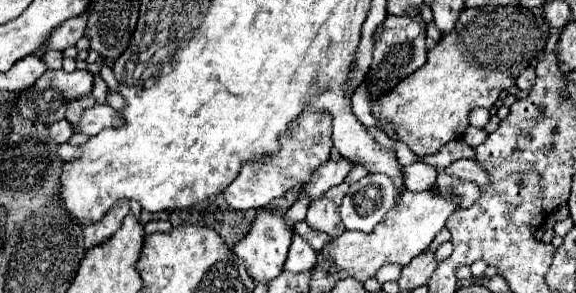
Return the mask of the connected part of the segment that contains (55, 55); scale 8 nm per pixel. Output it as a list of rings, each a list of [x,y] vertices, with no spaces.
[[[47,48],[43,54],[41,54],[41,60],[45,62],[45,66],[49,70],[59,70],[61,68],[61,62],[63,62],[63,52],[61,50],[51,50]]]

